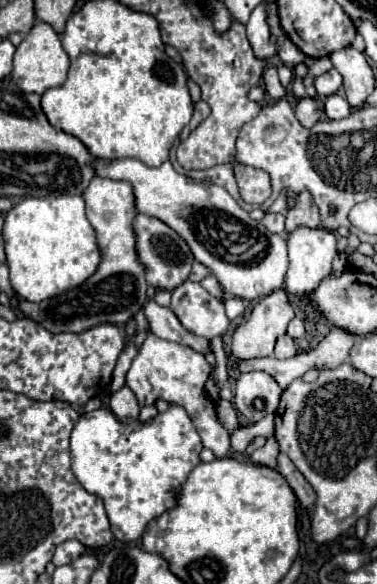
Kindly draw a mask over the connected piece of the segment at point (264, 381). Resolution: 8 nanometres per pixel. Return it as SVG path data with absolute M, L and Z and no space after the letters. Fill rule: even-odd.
M265 371L241 373L239 379L235 381L233 403L249 423L255 423L263 419L267 413L277 411L281 393L283 389L269 373Z

